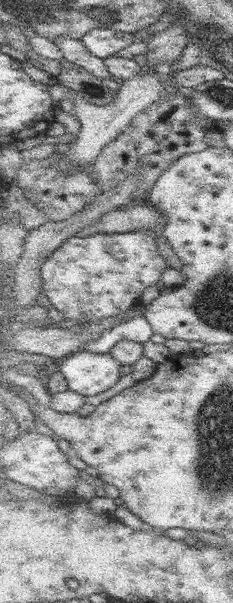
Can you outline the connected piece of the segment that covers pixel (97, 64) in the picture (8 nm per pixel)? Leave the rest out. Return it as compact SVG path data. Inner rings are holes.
M58 37L53 43L60 49L63 58L67 61L96 73L102 80L114 79L106 68L106 60L90 52L82 39Z

